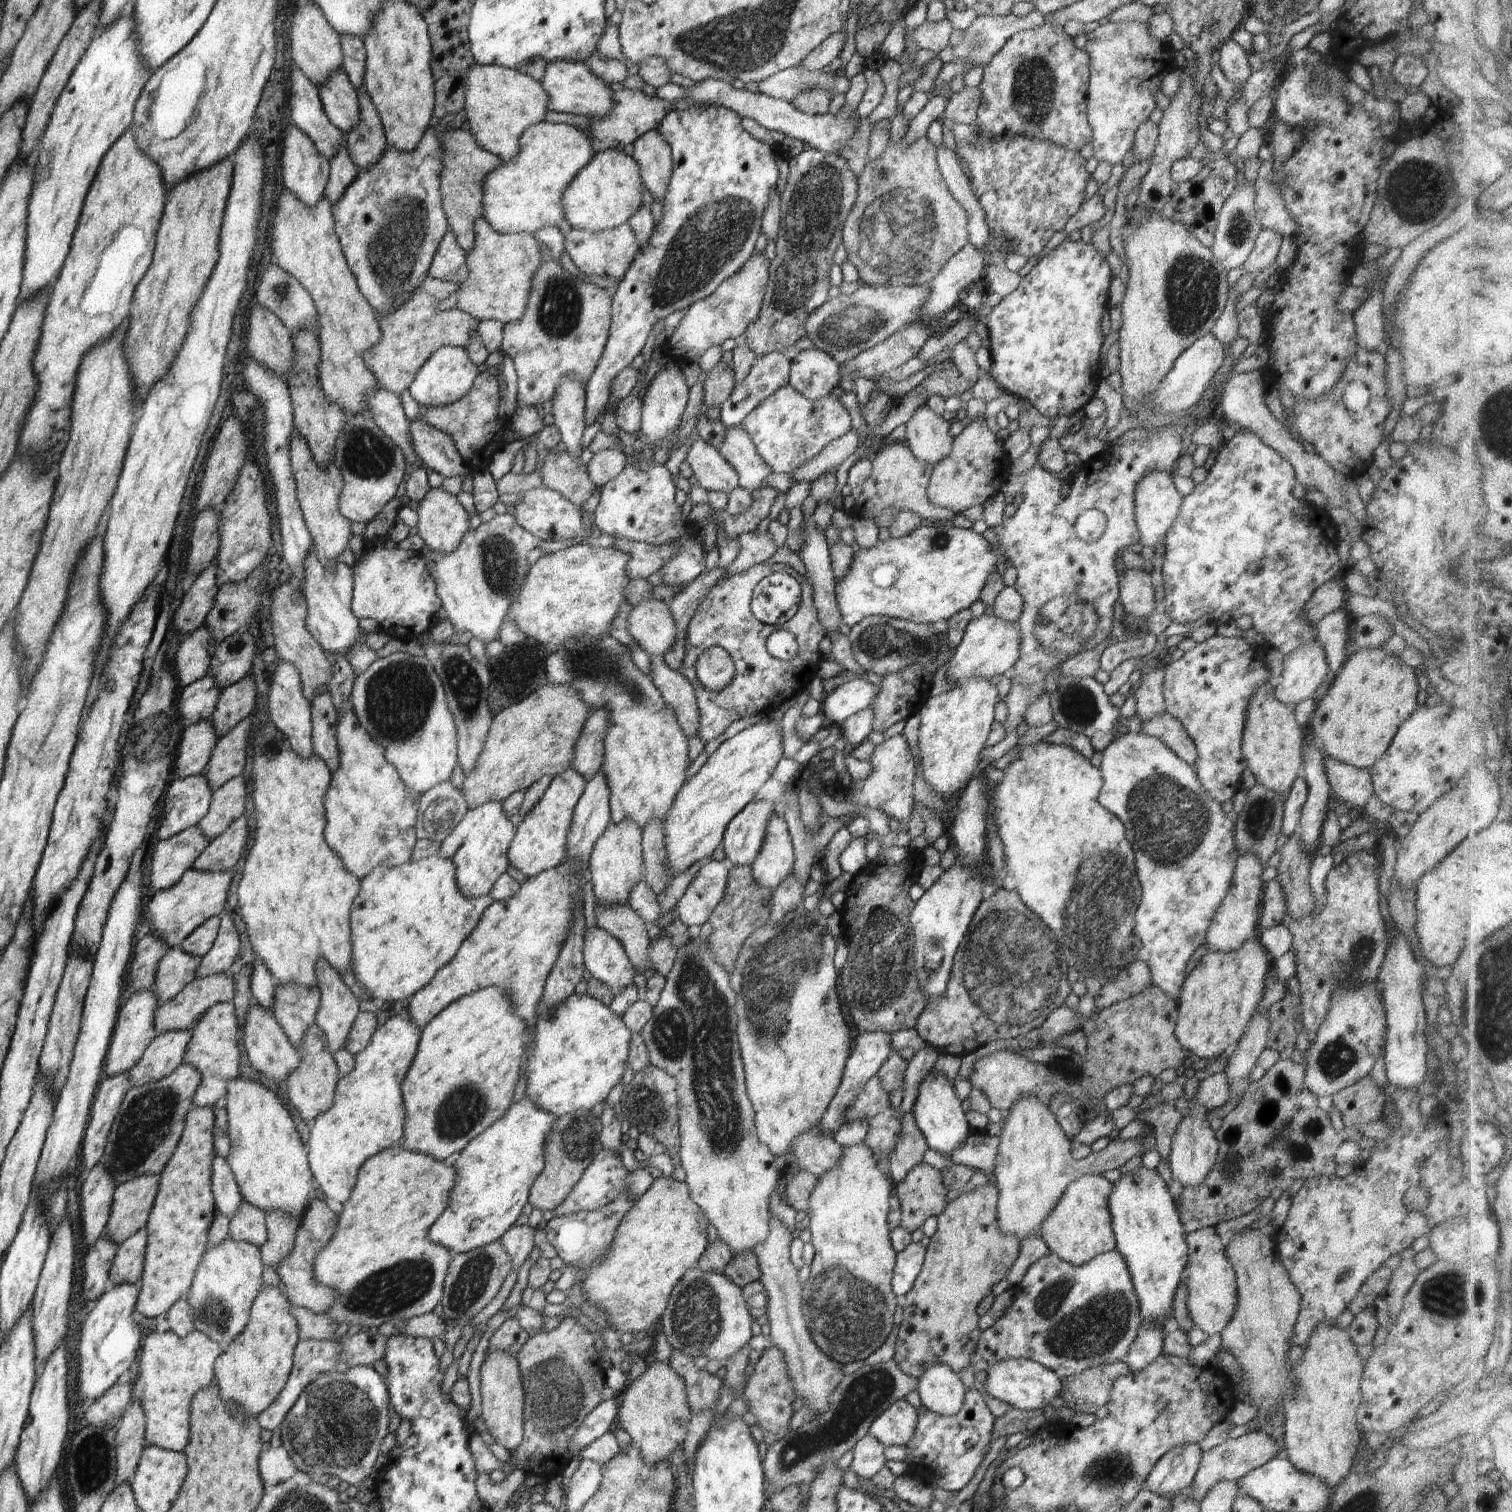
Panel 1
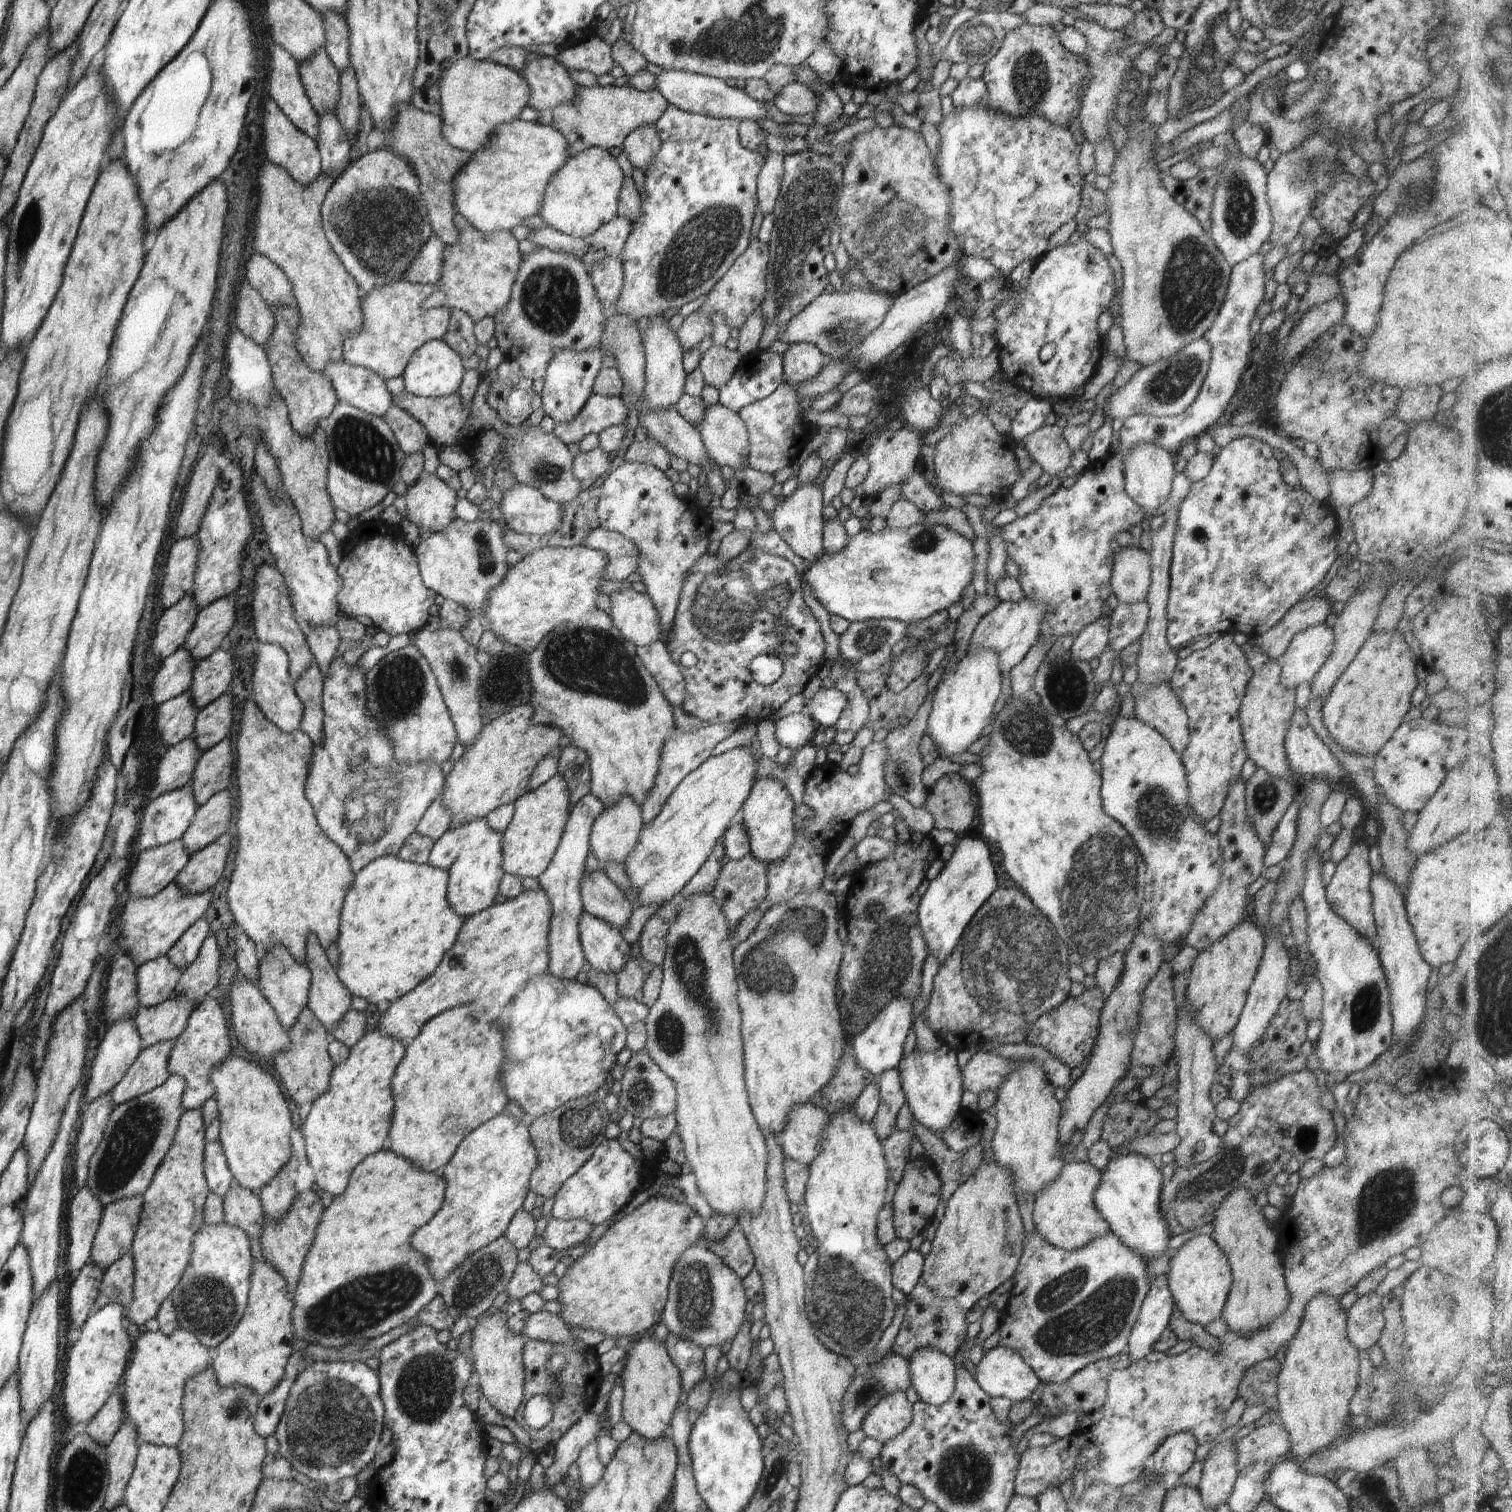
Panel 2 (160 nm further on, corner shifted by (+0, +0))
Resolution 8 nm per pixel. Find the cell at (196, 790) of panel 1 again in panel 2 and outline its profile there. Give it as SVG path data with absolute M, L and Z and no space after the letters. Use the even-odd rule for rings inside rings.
M190 785L176 789L175 791L170 791L151 800L142 814L139 829L137 830L136 842L134 842L132 848L136 852L141 853L172 841L180 841L182 835L190 826L197 808L198 805L196 804Z

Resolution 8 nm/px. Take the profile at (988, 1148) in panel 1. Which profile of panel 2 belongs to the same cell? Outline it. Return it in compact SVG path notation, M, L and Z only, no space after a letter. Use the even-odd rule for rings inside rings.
M961 1108L947 1129L936 1131L936 1136L939 1136L954 1152L967 1151L974 1145L983 1146L982 1123L979 1115L980 1112L974 1113Z

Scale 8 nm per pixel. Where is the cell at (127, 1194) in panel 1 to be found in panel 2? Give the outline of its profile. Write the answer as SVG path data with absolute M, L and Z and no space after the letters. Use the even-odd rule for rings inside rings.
M143 1198L120 1199L103 1208L89 1262L104 1271L128 1253L137 1231Z

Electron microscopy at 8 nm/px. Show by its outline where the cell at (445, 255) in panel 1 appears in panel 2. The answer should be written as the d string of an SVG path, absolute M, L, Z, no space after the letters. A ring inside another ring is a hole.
M432 234L425 245L420 247L412 264L403 272L401 280L419 285L436 284L442 272L444 249L446 245Z

